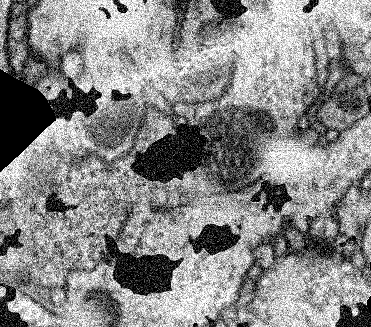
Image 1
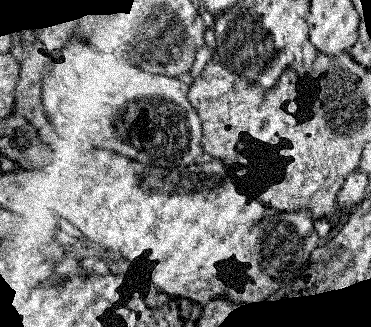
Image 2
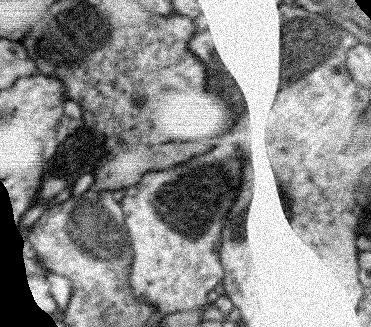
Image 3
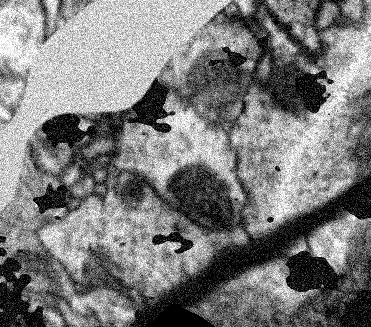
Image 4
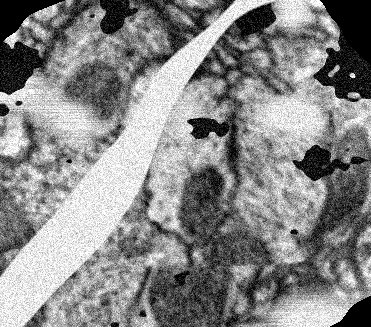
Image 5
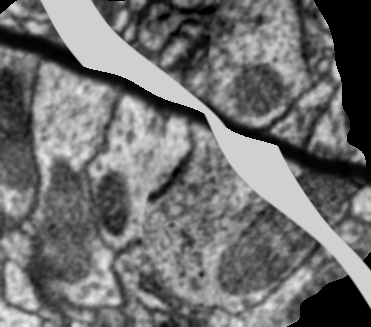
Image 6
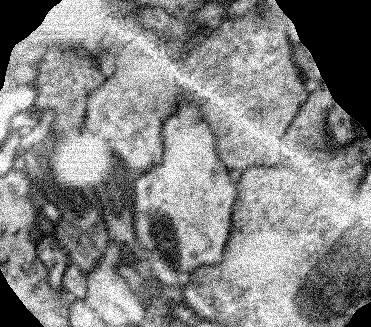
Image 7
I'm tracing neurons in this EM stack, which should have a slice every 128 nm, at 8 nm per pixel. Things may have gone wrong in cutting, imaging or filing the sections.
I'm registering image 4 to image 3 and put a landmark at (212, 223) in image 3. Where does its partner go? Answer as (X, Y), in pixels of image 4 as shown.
(163, 184)

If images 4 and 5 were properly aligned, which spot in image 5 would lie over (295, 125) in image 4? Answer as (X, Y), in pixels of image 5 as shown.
(52, 164)

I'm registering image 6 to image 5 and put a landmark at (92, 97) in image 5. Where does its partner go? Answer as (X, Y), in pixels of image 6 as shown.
(257, 94)

